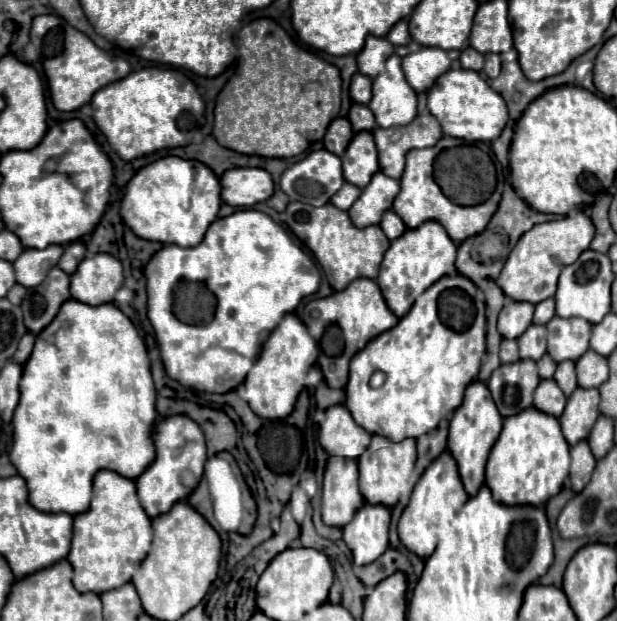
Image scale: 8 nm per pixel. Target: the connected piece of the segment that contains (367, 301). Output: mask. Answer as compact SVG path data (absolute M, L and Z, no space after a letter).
M356 279L352 281L344 291L338 291L324 299L312 299L304 305L302 321L306 323L310 335L320 345L320 357L318 365L324 373L324 379L328 387L332 389L344 389L348 379L348 363L350 359L366 347L370 339L380 335L382 331L388 331L398 323L398 317L386 307L386 301L382 299L380 287L372 279Z

